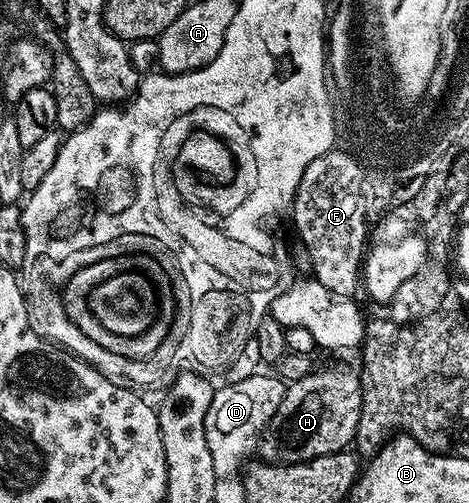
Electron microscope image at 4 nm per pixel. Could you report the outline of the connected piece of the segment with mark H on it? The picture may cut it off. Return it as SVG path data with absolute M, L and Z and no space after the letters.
M327 366L324 370L312 369L311 373L301 380L290 383L284 389L279 410L271 418L271 423L267 425L259 439L258 457L264 462L292 466L298 462L308 462L317 456L336 454L339 450L348 449L355 441L361 404L358 373L346 374L335 366Z

